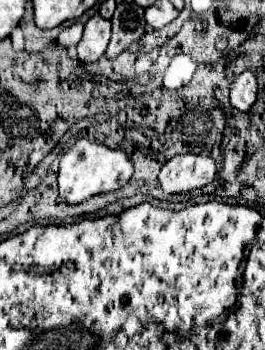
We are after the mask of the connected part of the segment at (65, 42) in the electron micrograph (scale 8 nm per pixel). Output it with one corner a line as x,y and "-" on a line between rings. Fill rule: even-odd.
73,23
71,27
67,27
61,35
59,35
59,39
57,39
57,43
59,45
63,45
63,47
75,47
79,41
81,41
81,37
83,37
83,23

